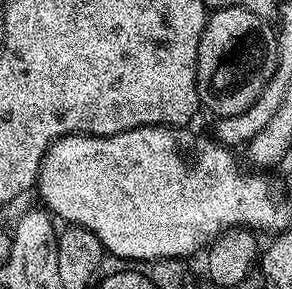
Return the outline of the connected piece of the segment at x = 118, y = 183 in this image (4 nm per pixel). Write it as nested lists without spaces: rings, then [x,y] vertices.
[[[187,126],[183,127],[135,127],[129,131],[123,131],[117,135],[66,135],[62,139],[56,140],[49,147],[44,159],[40,163],[40,173],[38,176],[38,192],[44,198],[43,206],[57,220],[65,219],[63,222],[68,225],[85,227],[90,229],[104,246],[105,252],[109,256],[117,255],[120,259],[160,259],[156,261],[171,261],[181,257],[191,257],[196,250],[207,248],[208,244],[225,231],[227,227],[247,227],[257,229],[264,227],[272,218],[276,211],[272,208],[272,199],[268,196],[268,187],[256,175],[242,175],[236,168],[236,159],[220,143],[211,143],[204,135],[195,135],[188,131]]]

